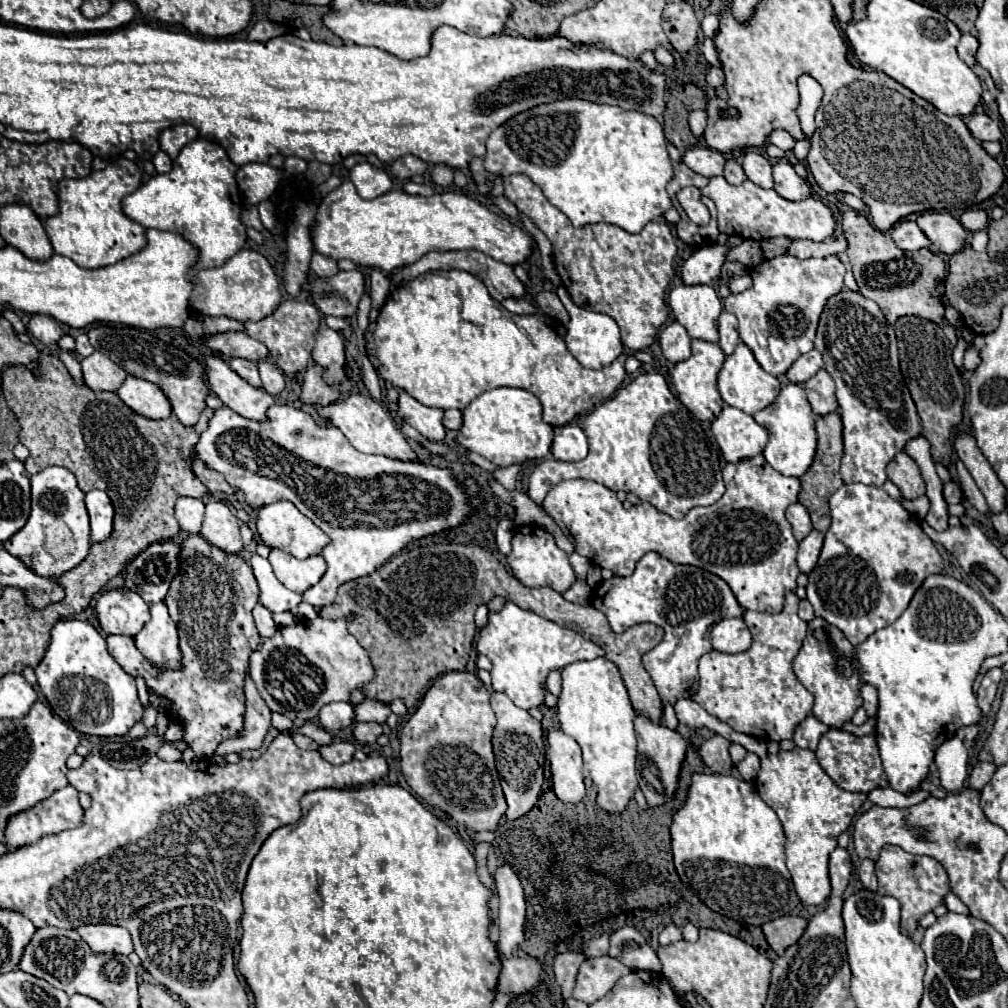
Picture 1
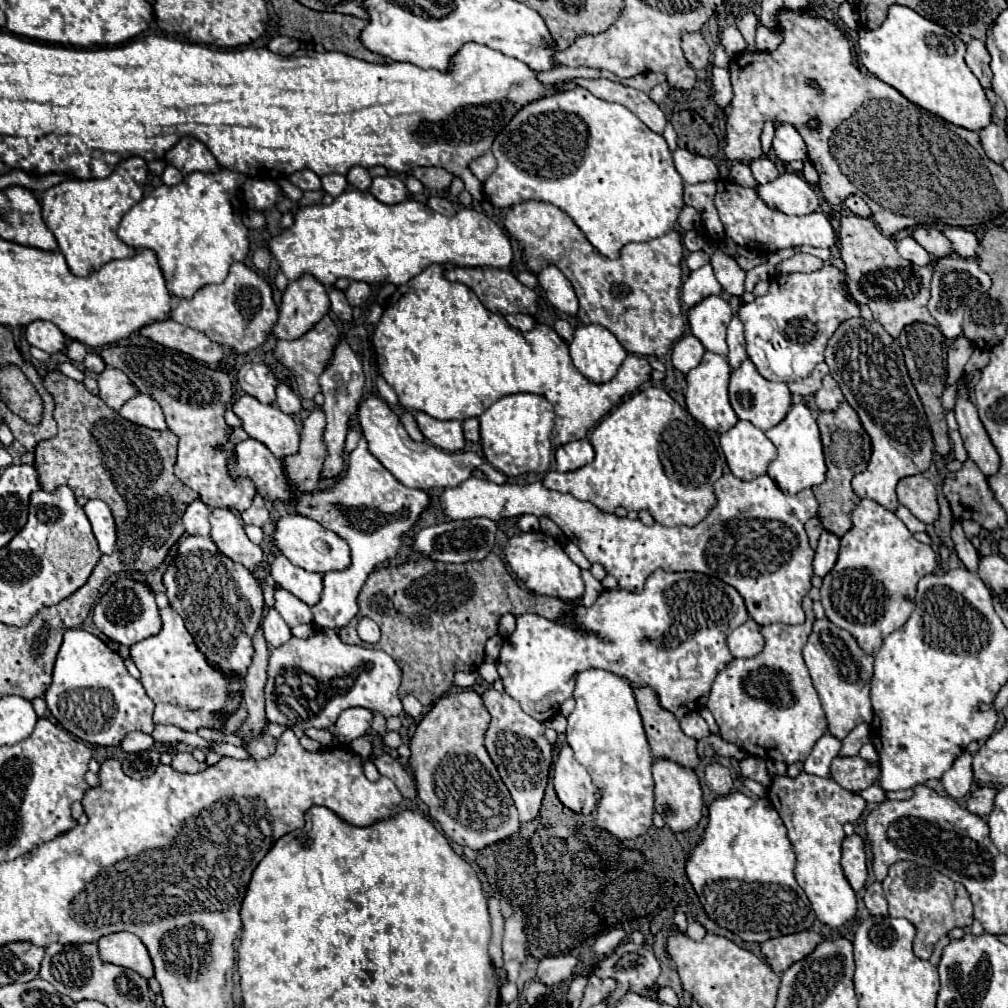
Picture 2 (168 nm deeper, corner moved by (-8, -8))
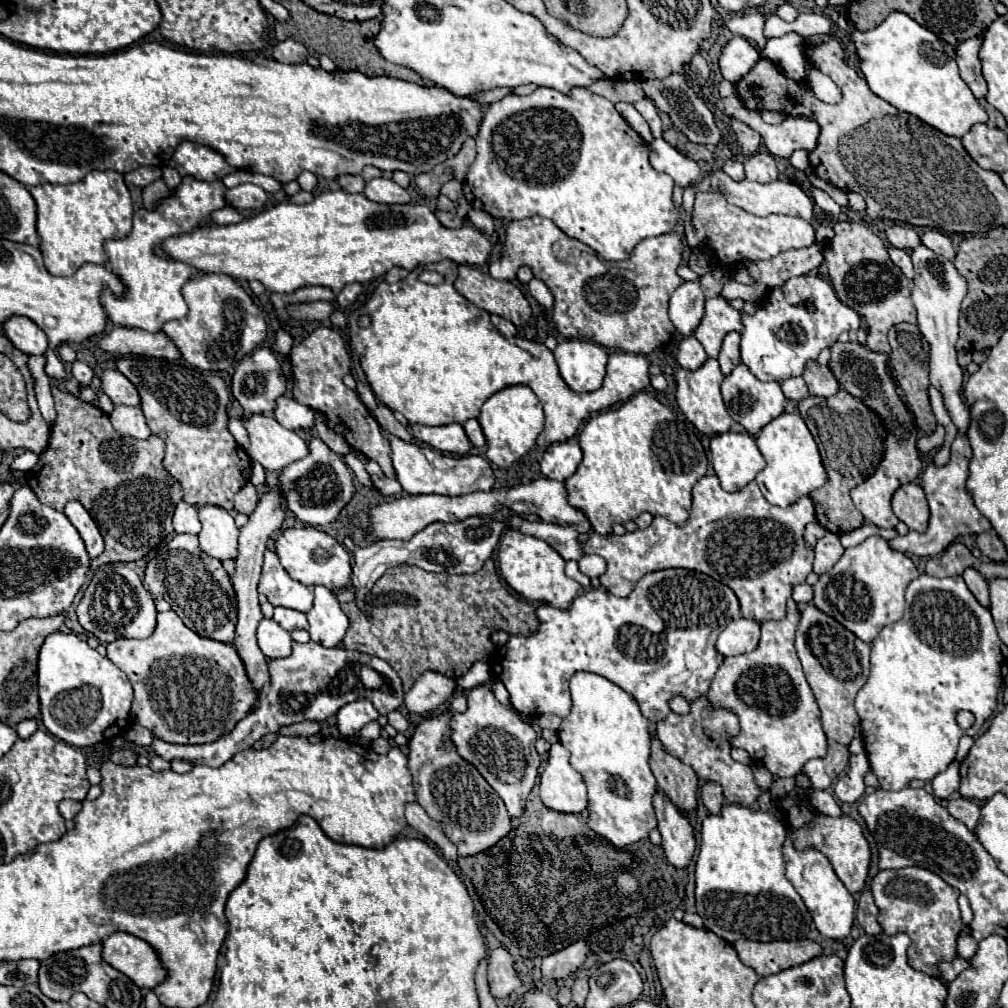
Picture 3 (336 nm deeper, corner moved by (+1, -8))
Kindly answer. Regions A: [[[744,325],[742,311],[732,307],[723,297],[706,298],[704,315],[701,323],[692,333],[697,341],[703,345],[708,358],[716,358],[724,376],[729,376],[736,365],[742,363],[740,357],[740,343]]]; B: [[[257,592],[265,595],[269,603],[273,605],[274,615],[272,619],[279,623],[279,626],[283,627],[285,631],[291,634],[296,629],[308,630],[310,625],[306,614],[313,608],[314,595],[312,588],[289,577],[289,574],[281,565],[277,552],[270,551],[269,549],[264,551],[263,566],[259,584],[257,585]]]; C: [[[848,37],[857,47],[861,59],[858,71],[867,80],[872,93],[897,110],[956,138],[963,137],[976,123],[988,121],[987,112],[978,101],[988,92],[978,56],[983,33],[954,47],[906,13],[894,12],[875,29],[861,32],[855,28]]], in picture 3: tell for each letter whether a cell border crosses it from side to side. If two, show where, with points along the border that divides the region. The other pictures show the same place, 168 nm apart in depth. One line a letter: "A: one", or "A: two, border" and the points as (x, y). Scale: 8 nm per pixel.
A: two, border (739, 334), (736, 331), (731, 331), (722, 340), (716, 358)
B: two, border (274, 607), (279, 605), (294, 608), (301, 610), (305, 614)
C: two, border (955, 47), (955, 61), (960, 78), (977, 100)

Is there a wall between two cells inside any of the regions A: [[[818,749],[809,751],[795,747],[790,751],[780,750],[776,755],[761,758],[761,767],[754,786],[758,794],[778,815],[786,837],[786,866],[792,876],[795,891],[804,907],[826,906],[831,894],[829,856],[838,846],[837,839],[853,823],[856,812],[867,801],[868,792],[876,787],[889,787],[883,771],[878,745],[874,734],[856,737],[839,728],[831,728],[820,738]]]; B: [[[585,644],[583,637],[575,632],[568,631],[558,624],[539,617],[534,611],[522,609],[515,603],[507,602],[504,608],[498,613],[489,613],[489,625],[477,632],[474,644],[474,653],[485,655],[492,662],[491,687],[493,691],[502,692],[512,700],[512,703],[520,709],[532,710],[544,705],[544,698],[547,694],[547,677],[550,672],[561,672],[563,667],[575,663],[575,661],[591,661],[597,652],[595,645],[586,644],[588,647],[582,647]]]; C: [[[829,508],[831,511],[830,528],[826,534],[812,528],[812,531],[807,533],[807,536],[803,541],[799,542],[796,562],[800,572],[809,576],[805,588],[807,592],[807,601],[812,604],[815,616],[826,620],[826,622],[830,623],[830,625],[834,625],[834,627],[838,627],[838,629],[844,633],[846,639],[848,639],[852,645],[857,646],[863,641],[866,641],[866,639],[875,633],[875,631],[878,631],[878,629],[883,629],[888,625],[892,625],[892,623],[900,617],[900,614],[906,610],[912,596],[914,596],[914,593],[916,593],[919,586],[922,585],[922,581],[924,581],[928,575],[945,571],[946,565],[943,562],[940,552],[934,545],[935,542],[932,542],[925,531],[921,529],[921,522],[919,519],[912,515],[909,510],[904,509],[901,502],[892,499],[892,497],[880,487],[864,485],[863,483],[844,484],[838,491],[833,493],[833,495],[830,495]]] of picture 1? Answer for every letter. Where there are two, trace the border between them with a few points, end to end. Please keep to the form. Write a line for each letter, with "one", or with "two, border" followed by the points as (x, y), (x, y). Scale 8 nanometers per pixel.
A: two, border (815, 753), (821, 768), (836, 783), (846, 790), (864, 792), (866, 794)
B: one
C: two, border (825, 534), (817, 561), (809, 575)

